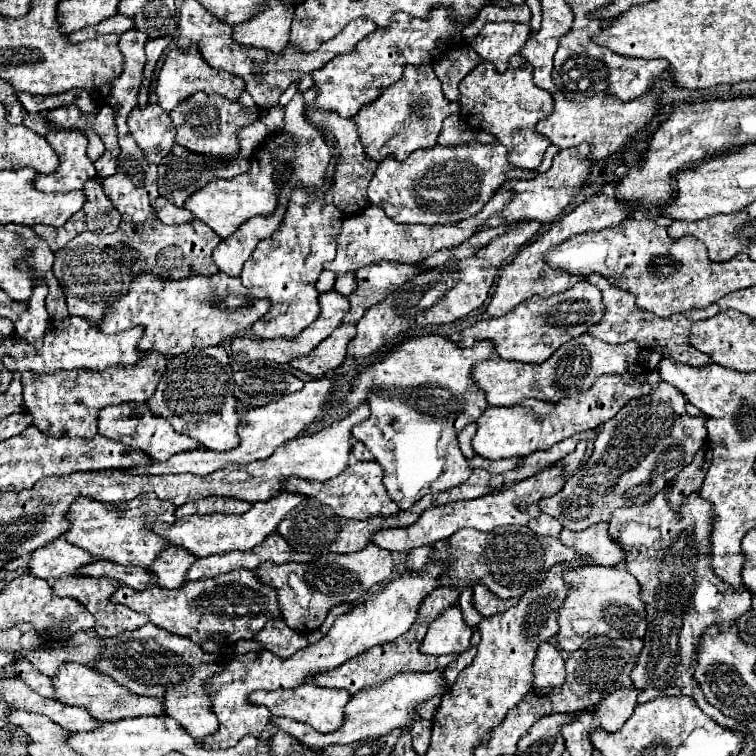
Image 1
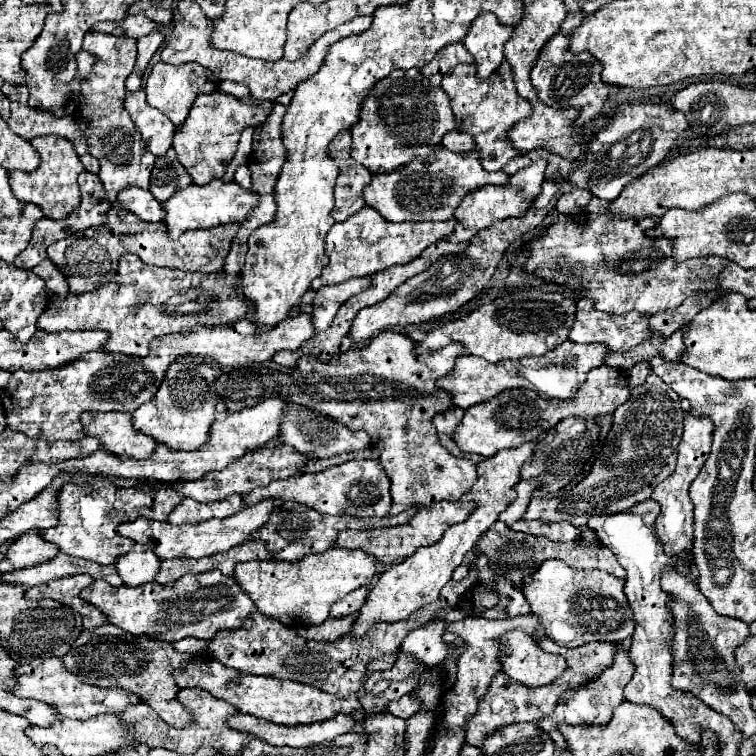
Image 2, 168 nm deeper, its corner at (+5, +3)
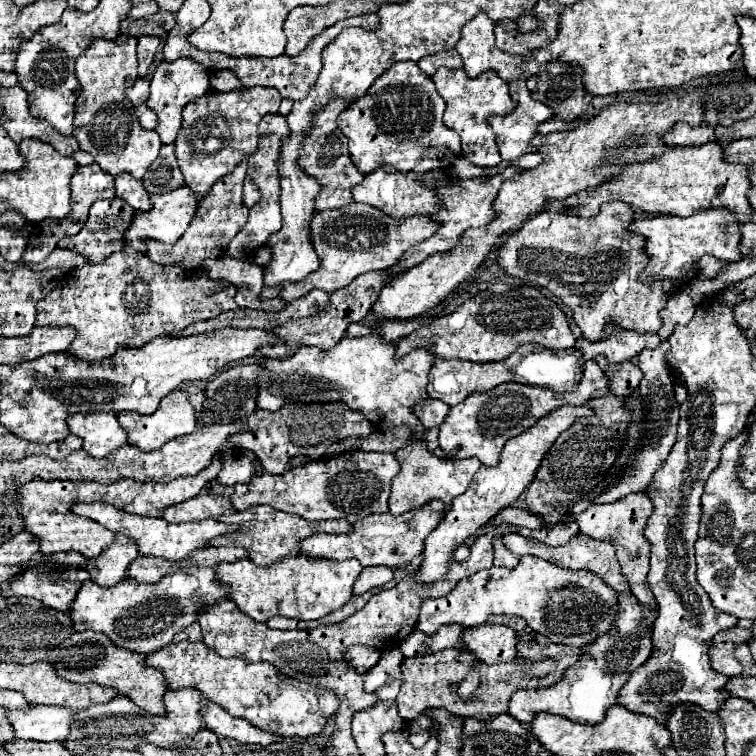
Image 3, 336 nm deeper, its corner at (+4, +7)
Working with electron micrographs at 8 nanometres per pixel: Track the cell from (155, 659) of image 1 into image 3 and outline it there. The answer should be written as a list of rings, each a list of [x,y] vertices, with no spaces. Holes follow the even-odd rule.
[[[84,631],[84,633],[72,633],[64,643],[60,643],[56,649],[52,649],[48,661],[54,665],[56,673],[72,683],[98,683],[118,689],[120,695],[126,695],[132,699],[140,709],[152,715],[164,717],[164,693],[168,691],[168,685],[164,681],[164,673],[160,669],[148,667],[144,653],[132,653],[130,649],[120,649],[118,645],[112,645],[104,633],[96,631]]]

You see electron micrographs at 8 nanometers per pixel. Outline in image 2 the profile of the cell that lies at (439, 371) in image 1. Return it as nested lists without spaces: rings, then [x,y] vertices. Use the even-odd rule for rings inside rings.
[[[383,331],[367,345],[349,349],[331,361],[319,361],[319,357],[309,355],[299,357],[299,363],[291,369],[293,383],[287,387],[285,397],[293,405],[303,405],[327,413],[333,419],[343,421],[349,429],[365,429],[369,433],[371,445],[379,449],[379,461],[391,479],[393,505],[389,515],[397,515],[413,505],[425,507],[435,501],[459,501],[459,497],[477,481],[476,465],[473,461],[459,461],[457,457],[449,455],[445,447],[441,447],[431,419],[435,417],[435,413],[443,413],[443,409],[453,407],[451,395],[437,389],[435,381],[453,369],[455,359],[461,353],[463,345],[451,343],[439,351],[419,355],[415,353],[415,343],[411,339],[401,333]]]

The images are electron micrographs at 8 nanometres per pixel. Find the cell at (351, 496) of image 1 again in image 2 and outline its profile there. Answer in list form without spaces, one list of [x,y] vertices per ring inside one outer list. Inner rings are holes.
[[[353,459],[337,467],[329,467],[321,473],[303,473],[287,479],[271,481],[267,487],[259,487],[243,497],[245,505],[255,505],[263,499],[279,499],[279,501],[295,501],[307,505],[319,513],[327,515],[349,515],[349,517],[387,517],[391,509],[389,495],[389,477],[383,471],[379,461],[373,459]]]

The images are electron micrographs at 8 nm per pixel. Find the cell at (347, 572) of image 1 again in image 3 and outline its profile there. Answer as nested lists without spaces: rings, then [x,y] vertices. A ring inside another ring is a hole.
[[[292,555],[268,567],[258,567],[248,559],[220,563],[216,567],[216,575],[222,583],[230,585],[230,599],[238,605],[240,611],[258,623],[266,623],[276,615],[314,621],[344,607],[352,597],[352,585],[362,569],[364,567],[356,559],[328,561],[324,557],[316,559],[308,555]]]

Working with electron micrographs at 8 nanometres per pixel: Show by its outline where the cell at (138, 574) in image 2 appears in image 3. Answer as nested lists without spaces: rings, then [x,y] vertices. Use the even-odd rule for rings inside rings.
[[[116,535],[116,541],[96,559],[90,559],[86,563],[86,571],[90,573],[92,581],[96,581],[102,587],[112,587],[124,579],[128,579],[128,569],[132,561],[138,557],[136,541]]]

